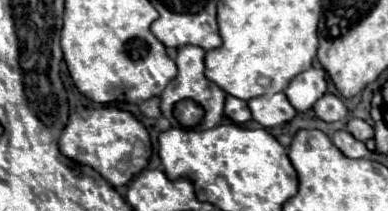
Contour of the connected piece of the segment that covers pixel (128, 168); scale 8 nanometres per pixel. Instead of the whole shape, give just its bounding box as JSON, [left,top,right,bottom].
[59,107,151,187]

